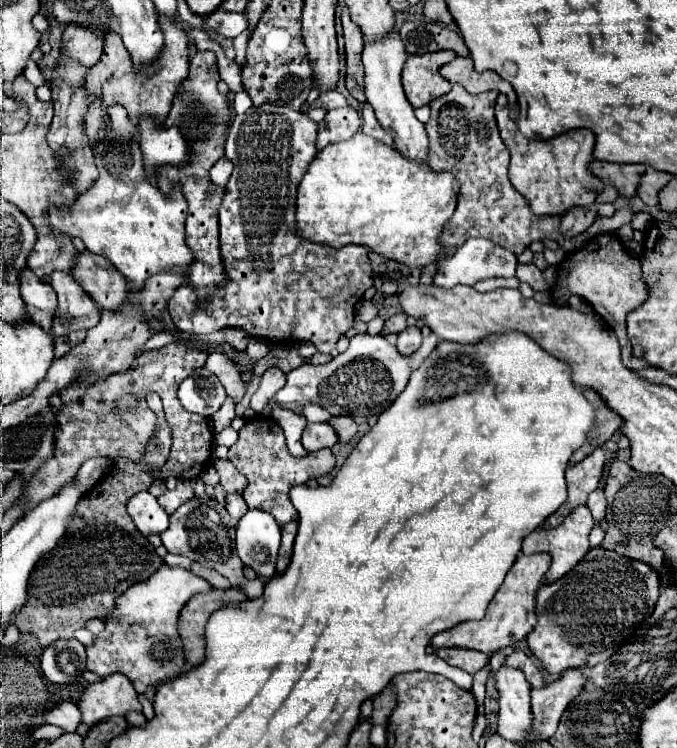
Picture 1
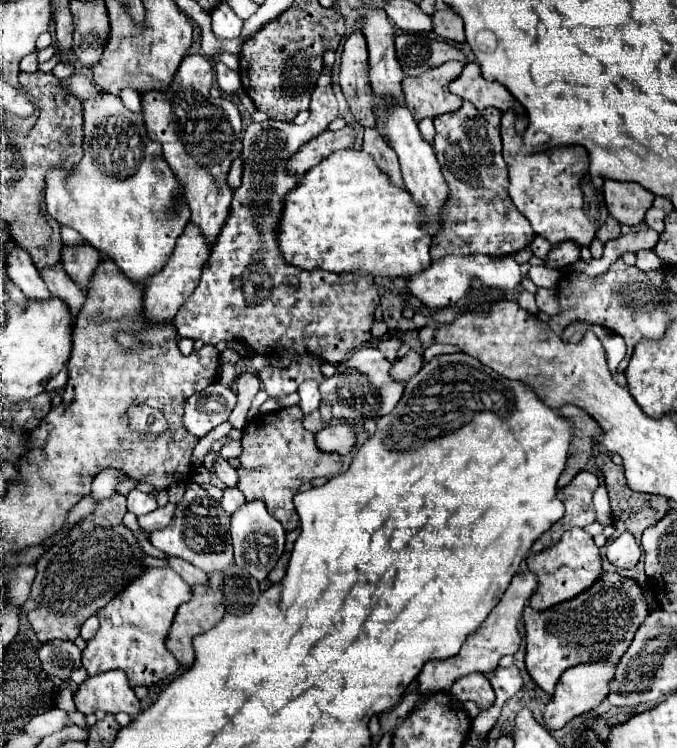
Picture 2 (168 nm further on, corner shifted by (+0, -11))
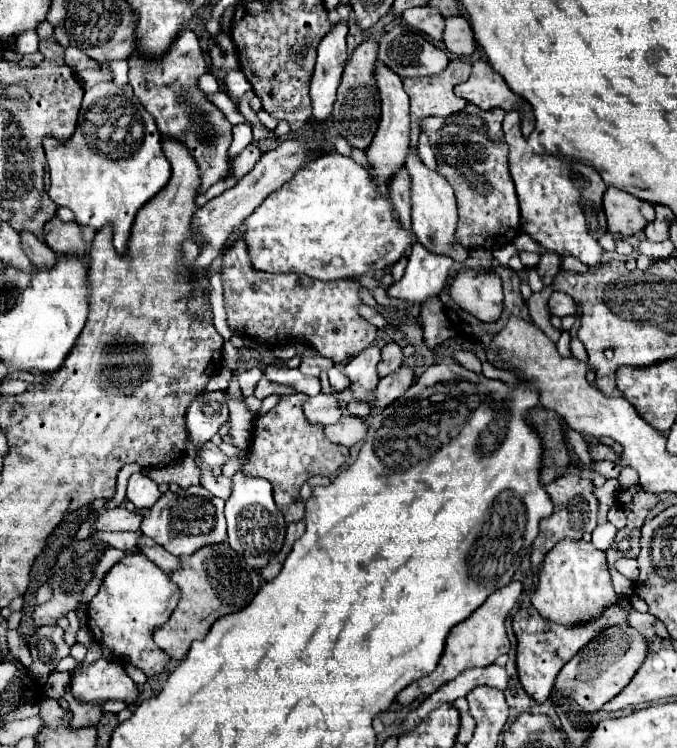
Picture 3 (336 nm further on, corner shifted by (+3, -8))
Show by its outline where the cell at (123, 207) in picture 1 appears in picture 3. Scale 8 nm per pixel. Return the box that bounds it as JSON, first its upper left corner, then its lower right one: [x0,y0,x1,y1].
[44,82,170,256]

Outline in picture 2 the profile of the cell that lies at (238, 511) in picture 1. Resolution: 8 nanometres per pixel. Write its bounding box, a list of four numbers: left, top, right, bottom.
[221,487,245,513]

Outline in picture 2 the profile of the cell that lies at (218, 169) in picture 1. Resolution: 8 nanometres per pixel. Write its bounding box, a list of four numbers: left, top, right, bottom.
[227,157,241,189]

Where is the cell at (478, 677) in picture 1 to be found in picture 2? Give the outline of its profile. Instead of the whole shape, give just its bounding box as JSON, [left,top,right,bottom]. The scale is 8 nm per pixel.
[417,571,537,695]

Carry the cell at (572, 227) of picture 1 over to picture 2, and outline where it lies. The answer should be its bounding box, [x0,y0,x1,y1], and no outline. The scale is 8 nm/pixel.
[545,241,579,269]

